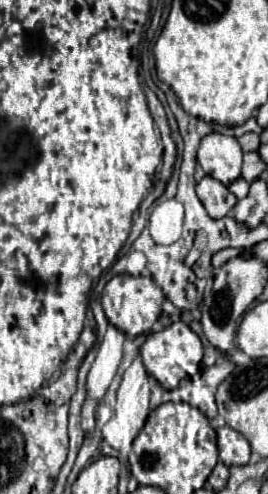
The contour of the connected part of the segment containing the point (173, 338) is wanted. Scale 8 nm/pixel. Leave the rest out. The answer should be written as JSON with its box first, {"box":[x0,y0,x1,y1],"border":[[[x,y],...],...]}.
{"box":[141,321,203,389],"border":[[[175,321],[169,327],[149,333],[147,341],[141,347],[141,359],[147,367],[147,371],[165,387],[173,389],[179,385],[183,377],[192,376],[200,372],[200,364],[203,359],[203,345],[195,331],[185,321]]]}

